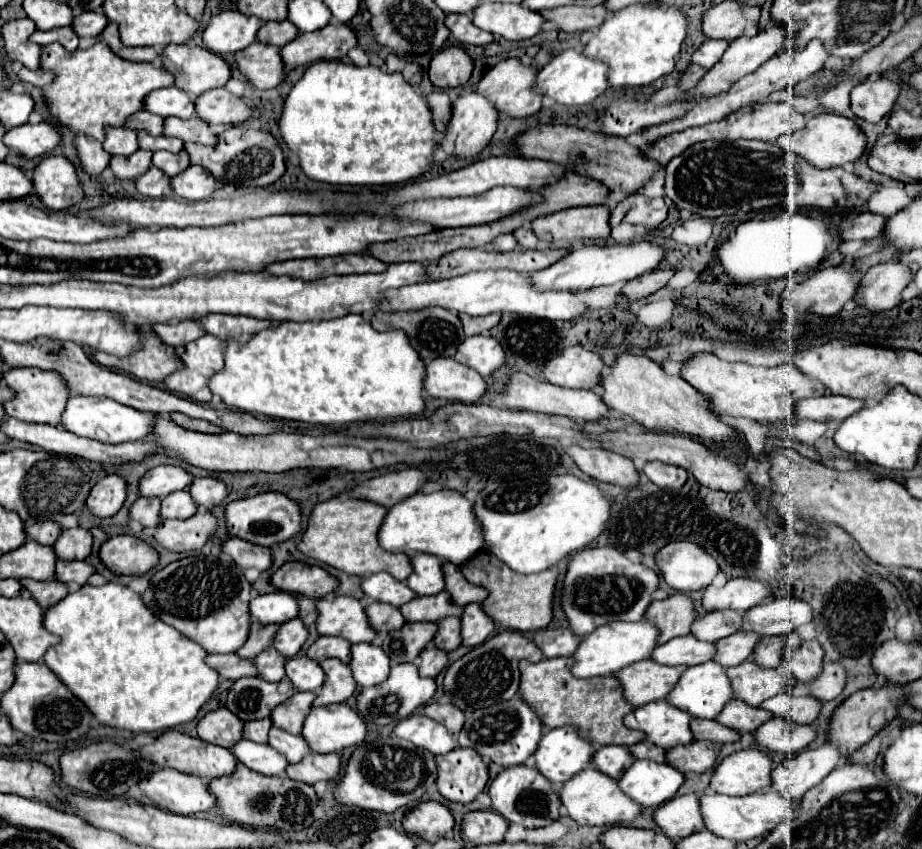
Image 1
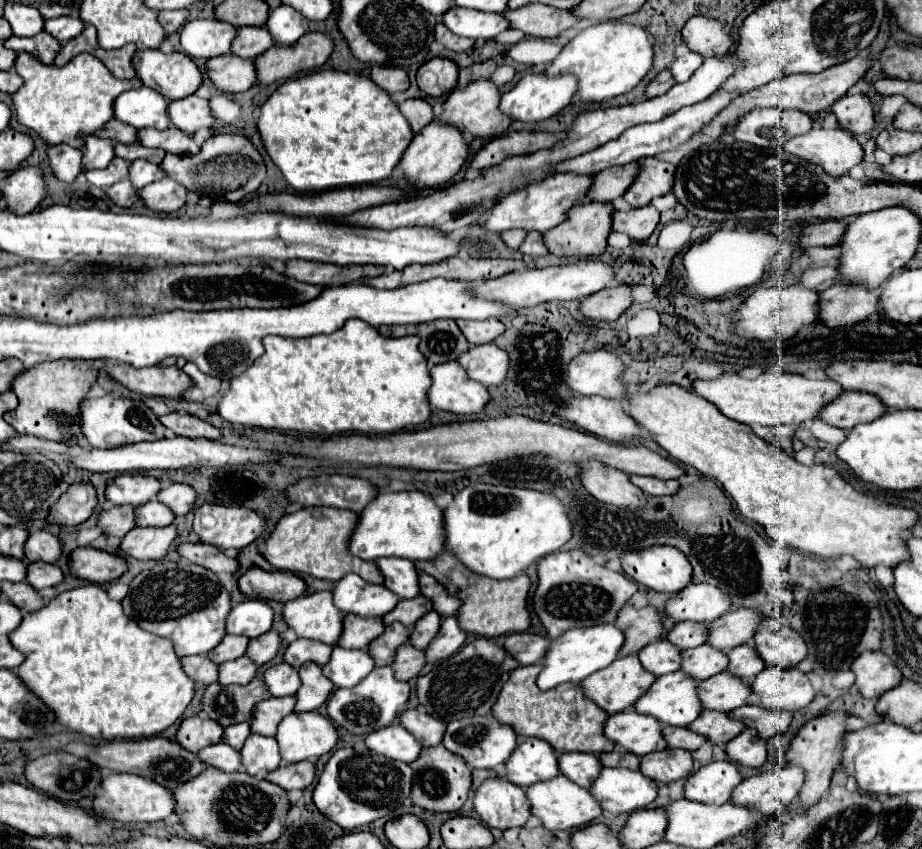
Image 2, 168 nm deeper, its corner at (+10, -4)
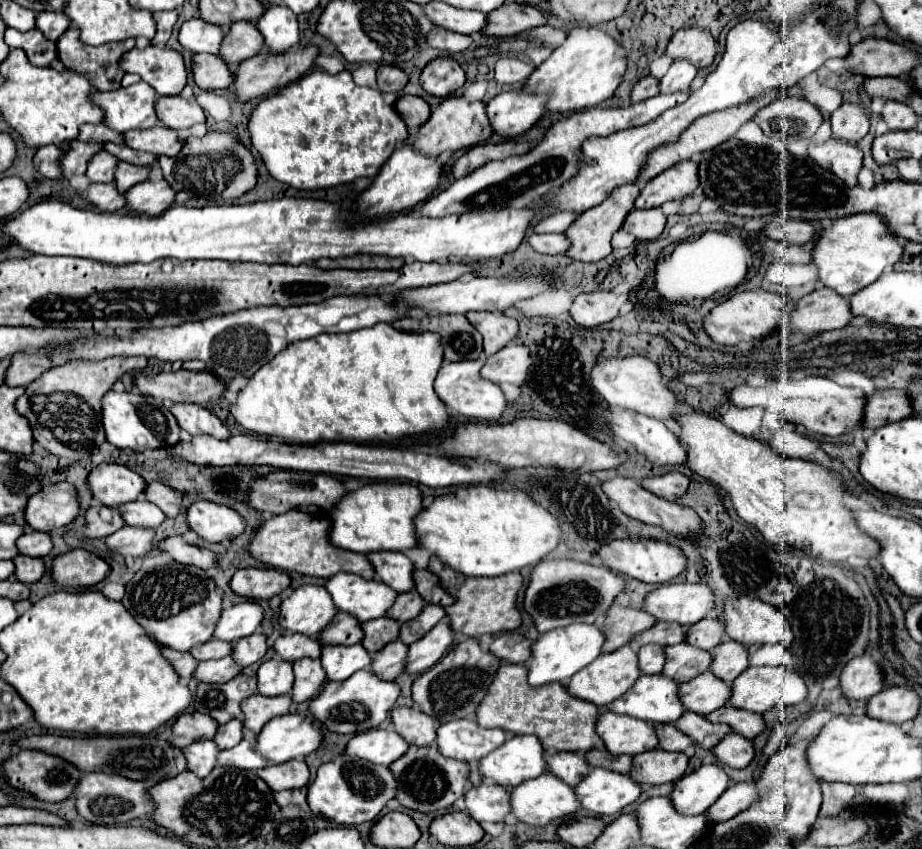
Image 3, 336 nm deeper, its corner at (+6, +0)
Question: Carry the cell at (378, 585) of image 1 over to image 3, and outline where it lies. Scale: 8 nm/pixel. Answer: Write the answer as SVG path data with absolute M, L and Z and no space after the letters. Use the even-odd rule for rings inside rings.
M336 574L326 582L326 590L338 610L352 614L366 622L386 616L390 604L396 600L396 592L380 580L362 580L354 574Z

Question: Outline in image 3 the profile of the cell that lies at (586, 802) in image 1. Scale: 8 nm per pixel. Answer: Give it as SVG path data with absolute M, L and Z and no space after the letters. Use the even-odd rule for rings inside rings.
M550 774L526 780L510 792L510 812L530 826L546 826L554 818L574 814L578 808L574 788Z

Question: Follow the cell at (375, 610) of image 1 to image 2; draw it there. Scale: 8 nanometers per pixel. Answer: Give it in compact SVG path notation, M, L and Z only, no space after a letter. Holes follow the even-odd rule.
M348 614L344 616L344 632L338 646L366 650L368 644L376 640L376 636L380 636L382 632L384 632L382 618L364 618Z

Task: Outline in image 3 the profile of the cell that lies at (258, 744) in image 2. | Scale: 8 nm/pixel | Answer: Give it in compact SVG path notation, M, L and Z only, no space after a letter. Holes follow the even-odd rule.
M242 740L236 748L218 752L218 766L256 770L268 766L268 762L254 752L254 740Z

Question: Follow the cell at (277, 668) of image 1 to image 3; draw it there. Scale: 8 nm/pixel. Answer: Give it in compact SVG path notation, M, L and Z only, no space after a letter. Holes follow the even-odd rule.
M230 656L226 658L218 658L218 660L206 660L206 662L198 662L192 678L196 678L198 682L226 682L232 680L232 676L238 676L242 668L238 668L238 664L234 664L234 660Z

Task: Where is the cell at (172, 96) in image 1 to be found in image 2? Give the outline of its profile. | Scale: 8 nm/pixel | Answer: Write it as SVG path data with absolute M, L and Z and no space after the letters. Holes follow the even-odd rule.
M146 86L120 94L114 102L114 116L134 128L166 130L170 126L168 100Z

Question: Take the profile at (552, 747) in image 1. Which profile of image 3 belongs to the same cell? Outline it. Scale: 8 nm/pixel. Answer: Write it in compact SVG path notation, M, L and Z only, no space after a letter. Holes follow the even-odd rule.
M512 736L500 748L478 760L482 778L508 790L546 772L544 748L536 736Z

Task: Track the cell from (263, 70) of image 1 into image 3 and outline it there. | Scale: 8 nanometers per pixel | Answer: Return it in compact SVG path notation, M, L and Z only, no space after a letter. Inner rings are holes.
M194 54L192 76L196 86L202 90L226 90L234 82L232 70L220 56L214 54Z

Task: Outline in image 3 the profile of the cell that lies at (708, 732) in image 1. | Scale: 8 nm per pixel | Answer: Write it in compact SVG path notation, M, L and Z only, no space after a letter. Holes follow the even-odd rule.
M654 724L654 730L658 736L658 746L662 750L684 752L688 746L694 744L694 742L690 742L688 736L682 736L676 728L672 728L672 724Z

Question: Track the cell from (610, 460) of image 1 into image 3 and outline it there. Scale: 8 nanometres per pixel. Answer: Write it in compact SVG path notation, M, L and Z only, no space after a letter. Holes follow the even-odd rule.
M612 478L608 480L602 490L610 496L610 500L614 500L618 504L618 508L630 516L630 518L636 518L644 524L652 524L652 526L660 526L662 530L666 530L668 534L674 534L674 536L680 536L680 538L686 538L686 536L700 536L702 532L702 520L698 518L698 514L688 508L688 506L682 506L682 504L676 504L676 502L668 502L668 500L662 500L654 494L650 494L648 490L644 490L642 486L638 486L634 480L630 478Z

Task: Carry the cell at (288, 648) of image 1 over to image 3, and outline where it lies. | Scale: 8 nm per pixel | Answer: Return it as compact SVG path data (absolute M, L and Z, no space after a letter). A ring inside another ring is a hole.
M254 632L242 640L238 640L234 646L232 646L232 652L230 656L234 658L234 662L238 666L250 666L254 662L258 662L264 654L266 654L268 646L266 646L266 636L260 634L260 632Z

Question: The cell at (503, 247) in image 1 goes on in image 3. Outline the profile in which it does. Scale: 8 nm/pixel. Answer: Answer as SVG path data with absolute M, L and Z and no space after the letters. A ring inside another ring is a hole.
M558 212L554 216L542 218L540 222L534 224L534 232L566 232L566 228L578 218L580 214L576 212Z

